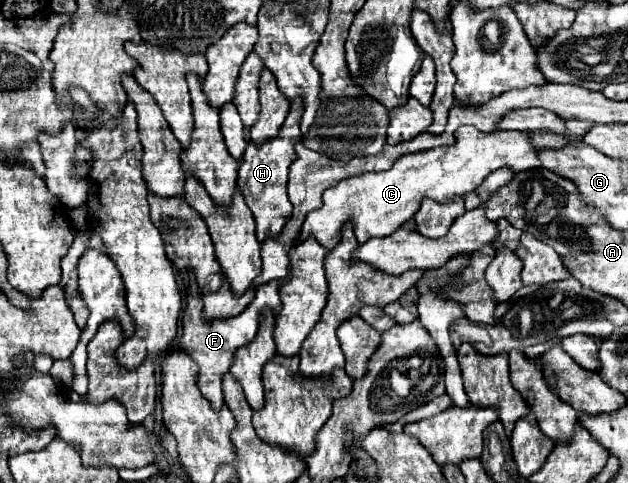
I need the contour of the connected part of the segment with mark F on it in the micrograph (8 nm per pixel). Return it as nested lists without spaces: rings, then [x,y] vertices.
[[[191,275],[191,283],[189,283],[189,295],[187,295],[187,307],[183,313],[183,337],[181,337],[181,345],[183,349],[191,355],[191,359],[199,365],[199,389],[203,393],[205,399],[209,399],[211,407],[215,411],[219,411],[223,407],[223,389],[221,389],[221,377],[223,373],[229,371],[229,365],[233,361],[233,353],[245,345],[251,343],[251,339],[255,339],[257,329],[259,329],[259,313],[269,307],[275,313],[281,309],[281,299],[279,299],[279,285],[283,281],[271,281],[267,285],[261,285],[257,289],[257,297],[253,299],[253,303],[241,313],[235,315],[231,319],[215,319],[215,321],[205,321],[203,315],[203,299],[201,293],[197,289],[197,283]]]

